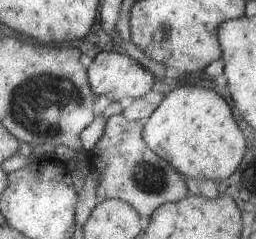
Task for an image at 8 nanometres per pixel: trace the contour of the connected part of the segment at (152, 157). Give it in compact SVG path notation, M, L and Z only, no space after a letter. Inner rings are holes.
M125 115L108 118L105 134L98 145L86 155L89 165L99 173L96 202L121 199L132 204L145 218L165 203L182 201L190 194L185 176L167 159L156 153L144 137L145 121L130 121Z

